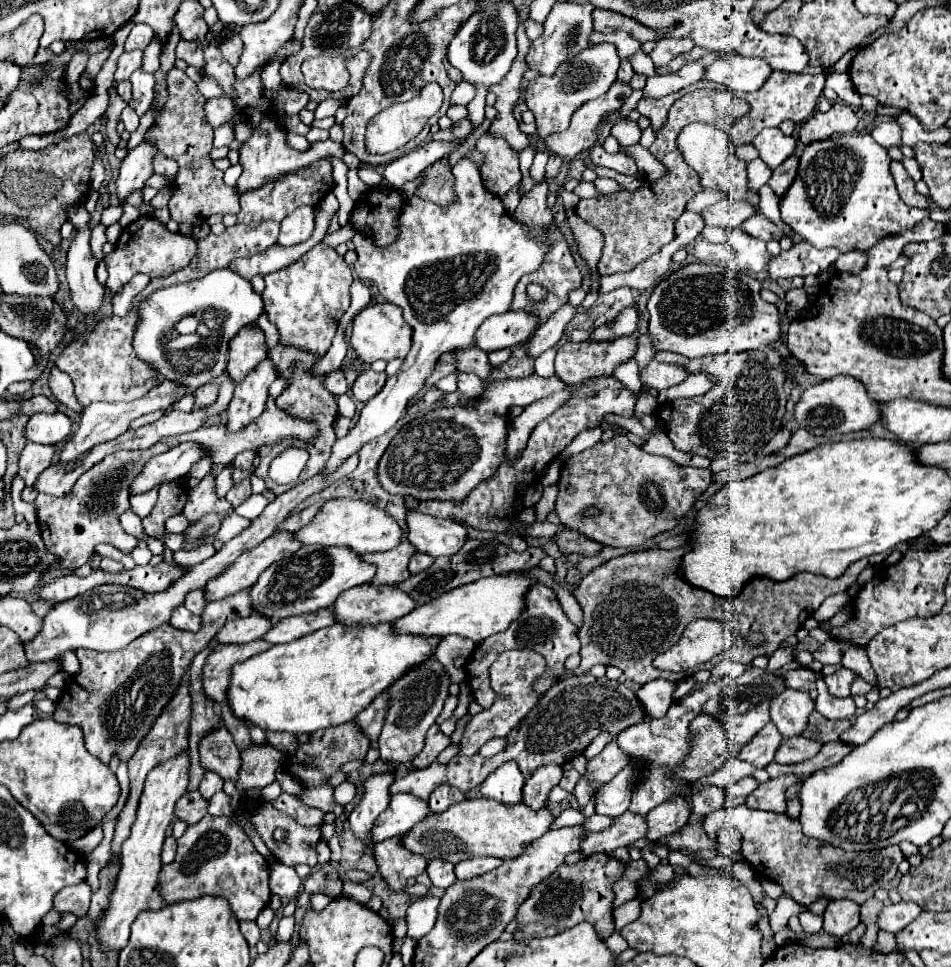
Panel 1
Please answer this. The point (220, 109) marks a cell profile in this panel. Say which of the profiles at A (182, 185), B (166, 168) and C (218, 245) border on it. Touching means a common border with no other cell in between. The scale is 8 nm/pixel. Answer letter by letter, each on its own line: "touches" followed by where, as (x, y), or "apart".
A: touches (204, 115)
B: apart
C: apart

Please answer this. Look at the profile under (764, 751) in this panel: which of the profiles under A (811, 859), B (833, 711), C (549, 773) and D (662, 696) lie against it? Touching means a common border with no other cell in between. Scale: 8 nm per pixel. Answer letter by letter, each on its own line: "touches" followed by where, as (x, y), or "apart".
A: apart
B: apart
C: apart
D: apart

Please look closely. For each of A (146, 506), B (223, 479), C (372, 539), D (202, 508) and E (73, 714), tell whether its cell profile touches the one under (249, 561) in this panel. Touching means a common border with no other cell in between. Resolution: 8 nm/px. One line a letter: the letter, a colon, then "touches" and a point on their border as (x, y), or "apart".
A: apart
B: apart
C: touches (296, 539)
D: apart
E: touches (230, 595)

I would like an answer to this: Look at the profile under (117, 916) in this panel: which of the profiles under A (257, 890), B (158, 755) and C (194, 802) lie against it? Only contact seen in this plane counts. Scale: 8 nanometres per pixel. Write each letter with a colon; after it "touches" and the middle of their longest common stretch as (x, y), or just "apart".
A: touches (158, 886)
B: touches (141, 794)
C: touches (177, 801)

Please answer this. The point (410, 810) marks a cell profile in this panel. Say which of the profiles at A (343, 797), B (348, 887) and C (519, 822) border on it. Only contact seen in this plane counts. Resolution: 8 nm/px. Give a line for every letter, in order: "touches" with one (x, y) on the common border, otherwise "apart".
A: apart
B: apart
C: touches (416, 823)

